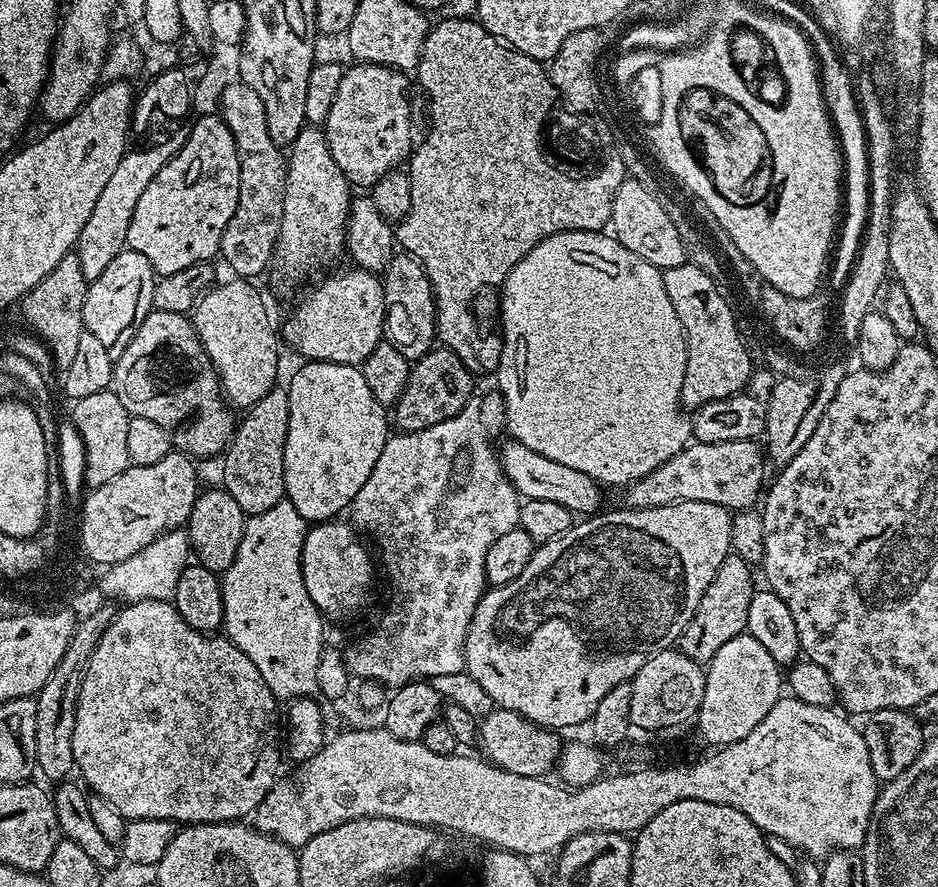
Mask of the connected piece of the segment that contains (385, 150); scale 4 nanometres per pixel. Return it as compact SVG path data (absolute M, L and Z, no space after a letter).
M356 62L351 66L344 69L334 106L330 106L328 121L322 127L330 154L334 154L334 162L338 162L338 170L342 170L348 183L371 186L390 169L401 167L413 151L408 80L401 69L387 68L384 64Z

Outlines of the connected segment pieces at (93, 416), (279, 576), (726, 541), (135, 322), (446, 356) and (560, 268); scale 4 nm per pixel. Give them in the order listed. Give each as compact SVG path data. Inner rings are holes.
M111 390L90 394L87 398L75 401L71 407L76 432L84 443L84 480L89 489L94 489L110 482L110 478L118 478L118 474L130 467L126 454L126 426L129 414L126 406L118 402L115 392Z
M286 498L280 500L278 506L262 510L262 514L248 516L244 522L242 542L238 542L238 554L232 565L223 572L220 585L224 603L223 635L238 646L238 650L242 650L254 666L258 666L258 674L262 674L266 686L270 686L280 702L317 695L319 660L326 647L325 617L321 616L318 606L314 606L302 582L302 546L309 527L309 521L304 520Z
M680 500L676 504L667 504L666 506L658 506L657 508L629 508L627 506L620 506L617 512L607 512L607 510L601 511L599 514L589 515L581 522L573 523L570 530L566 530L566 534L562 534L558 538L554 538L550 542L539 545L535 554L530 558L530 562L526 562L526 570L522 570L522 574L518 574L518 578L514 578L508 584L502 584L499 586L492 586L485 591L483 598L480 600L476 610L474 612L474 618L470 622L470 630L466 634L466 642L464 643L464 666L466 671L473 676L475 681L479 683L486 690L486 693L490 694L490 698L496 706L502 708L509 708L515 712L521 712L527 720L532 720L534 723L539 724L541 728L545 730L561 730L560 728L572 728L575 724L591 721L592 715L598 707L598 702L610 690L614 689L614 686L618 686L619 683L626 683L631 681L632 677L639 670L639 668L648 660L652 655L658 651L664 649L671 649L673 645L679 641L680 636L684 633L684 627L691 622L694 618L695 611L698 610L698 604L702 600L702 596L706 592L706 588L710 586L710 582L714 581L715 575L718 574L718 568L722 566L723 560L726 559L730 553L732 547L731 542L731 524L733 513L729 509L718 506L714 502L698 502L697 500Z
M125 247L118 258L114 258L114 262L110 262L110 266L106 266L106 270L89 283L86 302L82 306L84 331L94 334L94 338L106 346L106 354L115 358L123 354L126 346L130 346L130 338L138 334L138 326L142 326L149 312L153 311L156 279L157 274L150 262L146 262L146 258L133 248Z
M434 346L425 356L418 358L408 369L406 390L391 409L390 416L400 432L426 430L426 426L438 426L446 418L454 418L474 395L474 373L469 370L450 349Z
M603 231L559 232L558 234L545 238L538 246L534 246L534 250L530 250L526 254L526 258L522 258L522 262L518 262L518 266L514 266L510 270L510 274L504 279L502 291L504 291L504 297L500 300L500 312L504 315L504 332L502 331L502 354L500 355L500 365L496 367L494 381L496 380L497 385L495 384L495 387L498 389L500 397L504 399L506 432L511 439L520 441L520 443L526 445L530 450L534 450L546 458L554 458L554 462L562 462L562 466L574 466L574 470L582 470L582 474L594 478L597 482L605 482L604 480L624 480L623 482L631 482L644 475L647 469L662 466L662 462L674 458L674 454L678 454L680 449L688 447L690 441L693 439L693 421L689 419L688 416L687 418L683 416L685 413L682 411L680 402L680 395L682 394L682 378L686 374L688 344L684 341L684 328L680 324L678 314L674 314L674 306L666 294L664 273L661 269L656 268L650 262L646 262L646 258L638 258L638 254L626 250L626 246L622 246L617 242L615 236L605 234Z

